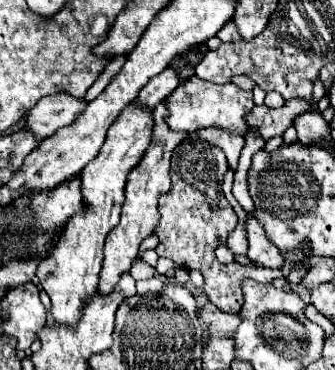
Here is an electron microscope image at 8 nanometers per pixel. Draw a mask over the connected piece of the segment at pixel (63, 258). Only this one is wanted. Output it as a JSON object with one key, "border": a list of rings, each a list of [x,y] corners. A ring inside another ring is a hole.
{"border":[[[127,105],[113,127],[107,131],[107,139],[99,155],[91,163],[87,163],[81,173],[81,191],[87,209],[67,221],[55,251],[37,269],[39,283],[53,303],[53,317],[61,323],[75,323],[75,319],[79,319],[83,313],[83,301],[89,301],[91,295],[97,291],[105,237],[119,223],[121,207],[125,201],[127,175],[135,167],[135,163],[141,161],[147,145],[151,143],[151,127],[151,111]]]}

